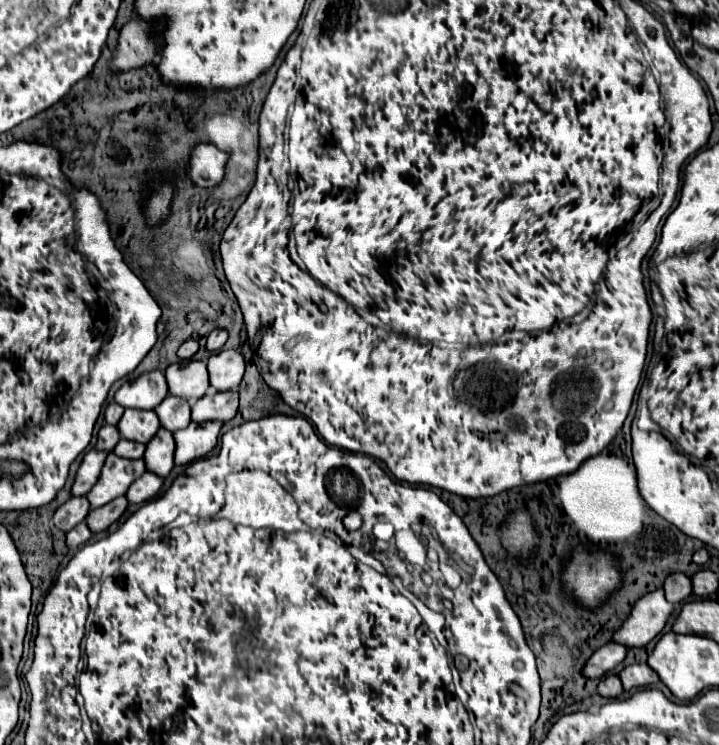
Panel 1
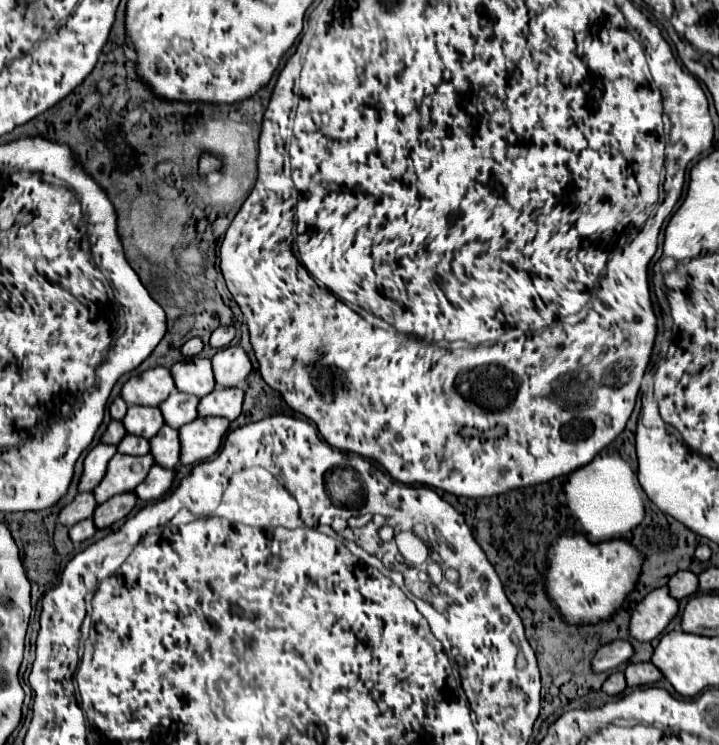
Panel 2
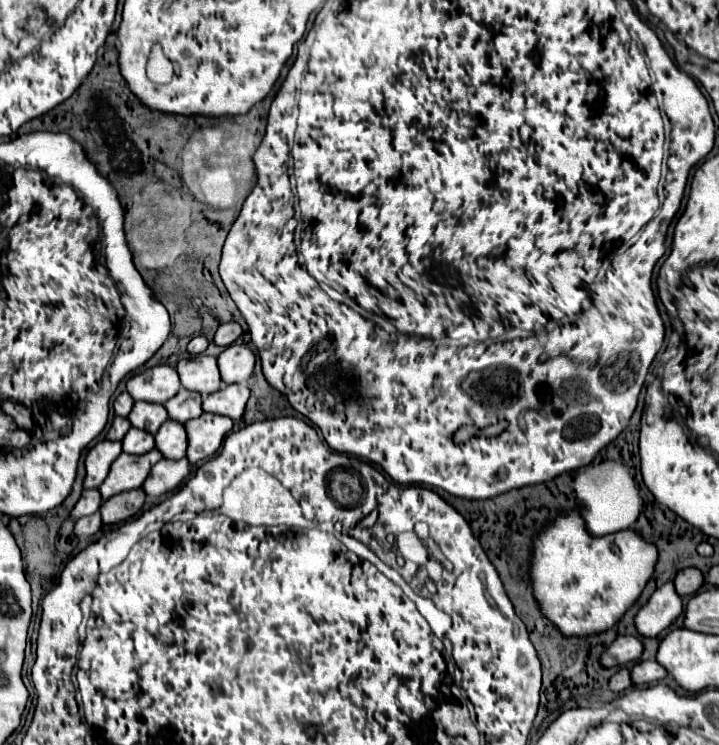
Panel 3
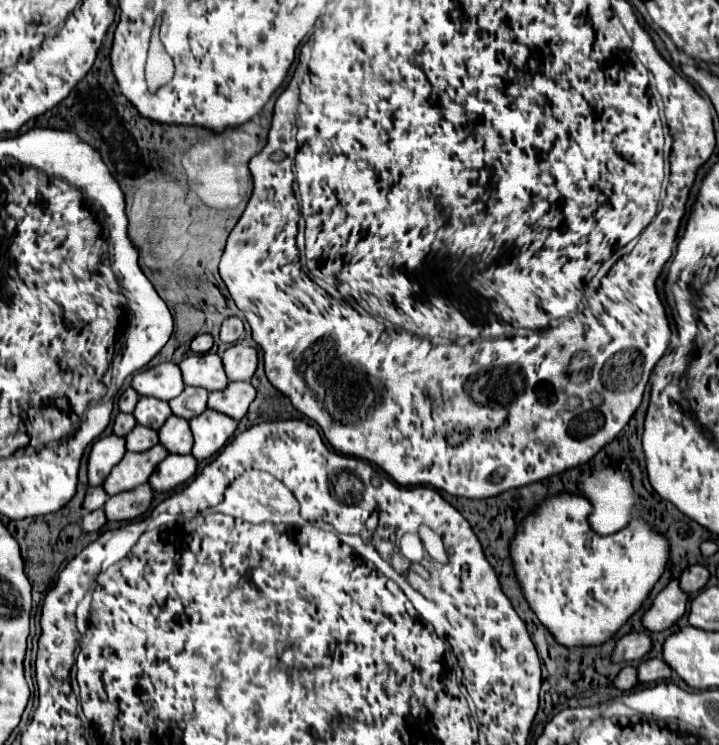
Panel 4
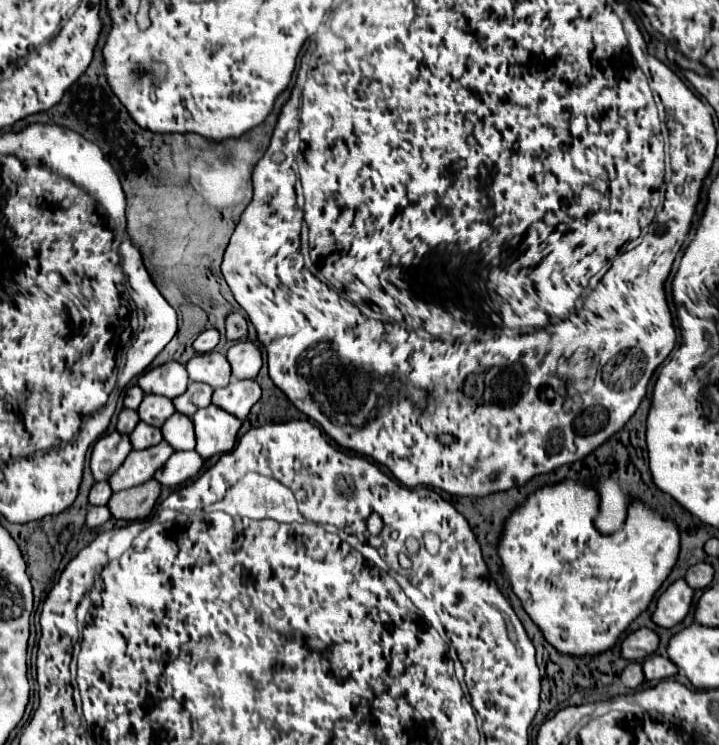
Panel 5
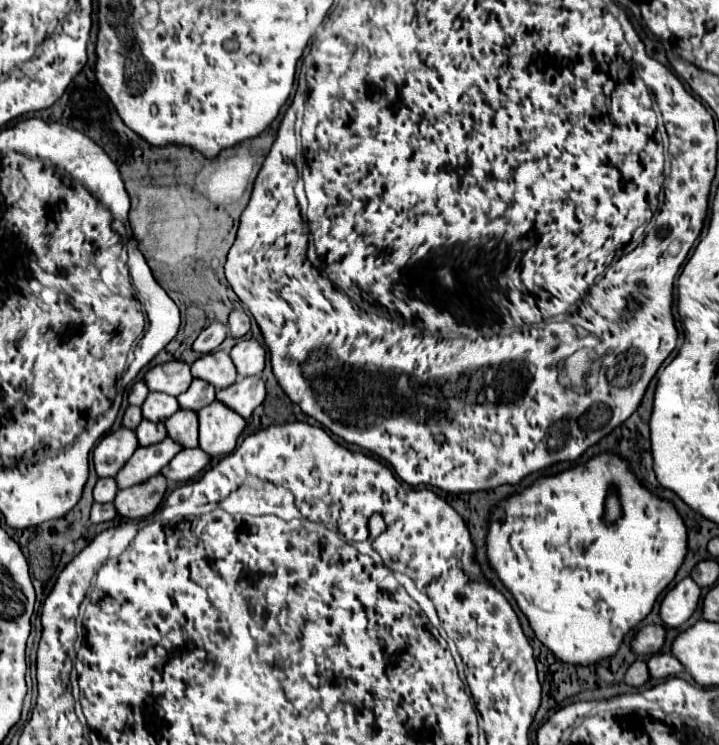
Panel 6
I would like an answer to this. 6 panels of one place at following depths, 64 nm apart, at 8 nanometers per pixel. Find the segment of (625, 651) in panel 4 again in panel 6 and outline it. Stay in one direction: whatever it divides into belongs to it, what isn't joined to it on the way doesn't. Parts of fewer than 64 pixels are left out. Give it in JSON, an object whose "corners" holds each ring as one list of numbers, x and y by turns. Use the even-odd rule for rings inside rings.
{"corners":[[660,624,644,626,636,634,636,638,632,642,632,650,640,656,652,656,652,654,660,652,664,640,666,640,666,628,664,626,660,626]]}

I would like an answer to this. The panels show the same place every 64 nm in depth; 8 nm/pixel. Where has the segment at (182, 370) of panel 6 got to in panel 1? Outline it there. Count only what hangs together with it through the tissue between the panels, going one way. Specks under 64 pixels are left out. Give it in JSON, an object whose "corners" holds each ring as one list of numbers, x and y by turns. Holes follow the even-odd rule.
{"corners":[[152,370,140,374,136,380,126,382,114,396,114,400,124,408,154,410,168,396,168,384,162,370]]}

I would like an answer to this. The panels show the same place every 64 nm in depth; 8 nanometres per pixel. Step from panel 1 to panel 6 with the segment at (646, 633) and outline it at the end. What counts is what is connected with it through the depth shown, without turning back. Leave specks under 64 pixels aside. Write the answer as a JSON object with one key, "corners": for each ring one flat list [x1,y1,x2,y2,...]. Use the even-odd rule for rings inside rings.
{"corners":[[690,578,680,580,662,600,660,606,662,622,668,628,678,628,680,624,684,624,696,612,700,592,702,592,700,586,696,586,696,582,692,582]]}

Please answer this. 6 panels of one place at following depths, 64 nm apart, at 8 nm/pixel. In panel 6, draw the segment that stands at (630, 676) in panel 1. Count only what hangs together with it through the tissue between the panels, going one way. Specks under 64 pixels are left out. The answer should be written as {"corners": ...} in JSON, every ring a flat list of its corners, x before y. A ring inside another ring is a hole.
{"corners":[[654,654,648,658,648,670,654,678,668,678,680,674,684,666,674,658,674,654]]}

